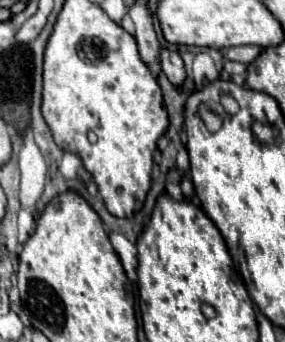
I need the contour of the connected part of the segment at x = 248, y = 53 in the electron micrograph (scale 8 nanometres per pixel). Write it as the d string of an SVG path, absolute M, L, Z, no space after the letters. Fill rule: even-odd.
M248 45L248 47L230 47L230 49L224 51L224 57L232 59L232 61L240 61L240 63L252 63L262 51L264 49L252 47L252 45Z

